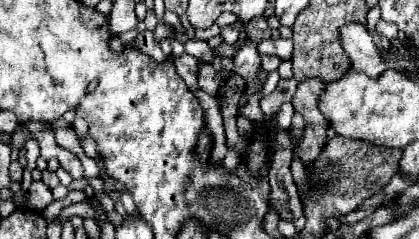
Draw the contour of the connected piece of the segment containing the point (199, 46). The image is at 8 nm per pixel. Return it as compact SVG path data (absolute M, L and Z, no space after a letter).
M192 38L188 42L184 42L184 52L194 56L194 58L202 58L202 54L206 54L210 48L204 40L198 40L198 38Z

